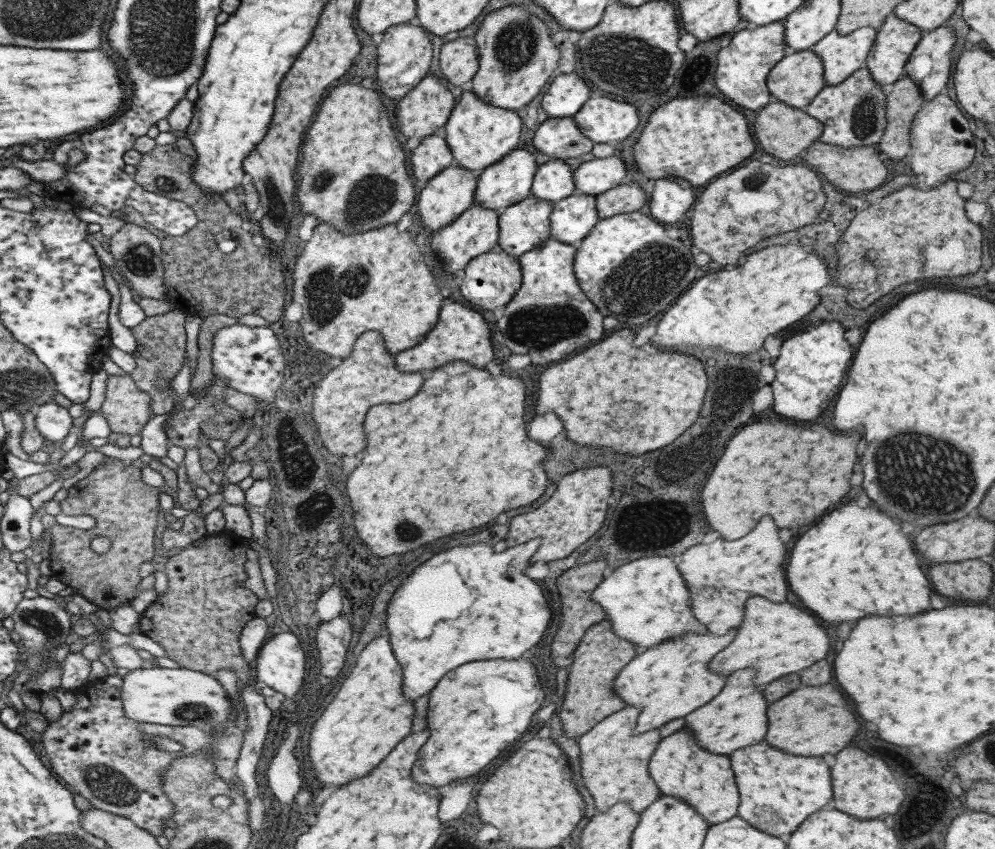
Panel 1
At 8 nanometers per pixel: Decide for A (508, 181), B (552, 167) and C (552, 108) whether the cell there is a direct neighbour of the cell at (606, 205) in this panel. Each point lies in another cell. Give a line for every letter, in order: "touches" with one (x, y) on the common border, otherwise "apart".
A: apart
B: apart
C: apart

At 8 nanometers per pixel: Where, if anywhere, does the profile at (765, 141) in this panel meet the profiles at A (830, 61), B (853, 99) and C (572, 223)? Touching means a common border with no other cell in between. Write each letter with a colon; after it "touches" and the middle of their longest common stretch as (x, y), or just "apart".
A: apart
B: touches (816, 119)
C: apart

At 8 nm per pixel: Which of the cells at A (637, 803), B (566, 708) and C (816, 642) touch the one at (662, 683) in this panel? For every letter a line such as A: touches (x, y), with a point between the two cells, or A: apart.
A: touches (636, 719)
B: touches (612, 681)
C: touches (715, 654)

